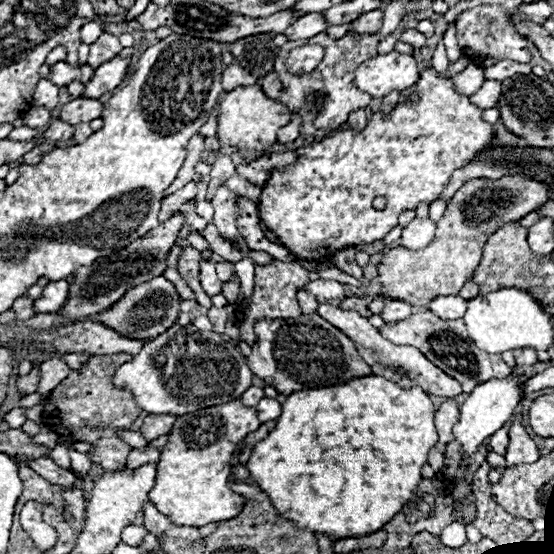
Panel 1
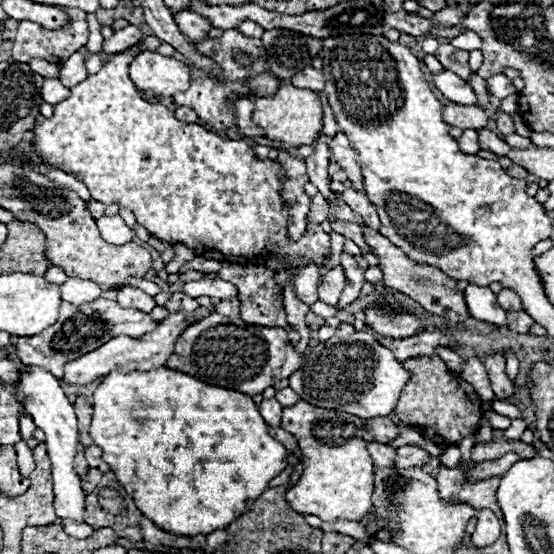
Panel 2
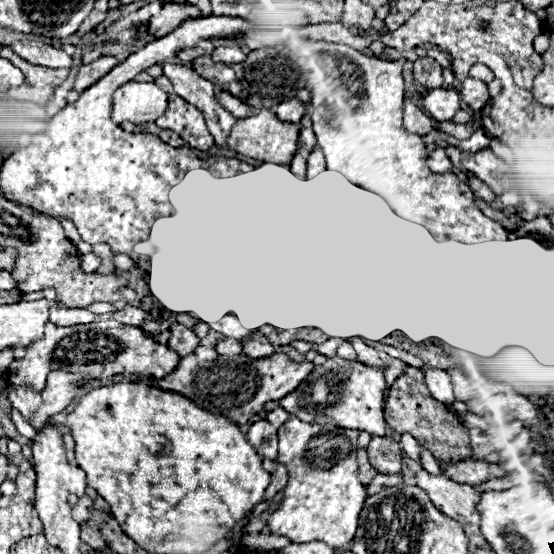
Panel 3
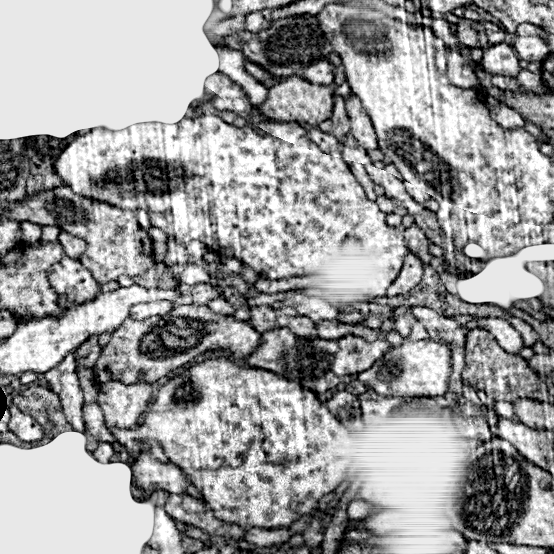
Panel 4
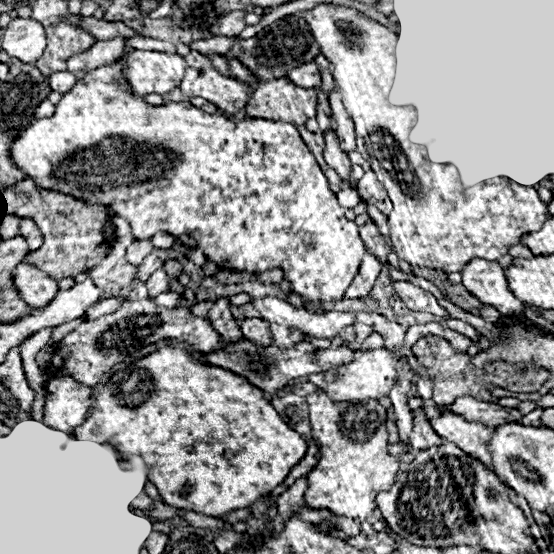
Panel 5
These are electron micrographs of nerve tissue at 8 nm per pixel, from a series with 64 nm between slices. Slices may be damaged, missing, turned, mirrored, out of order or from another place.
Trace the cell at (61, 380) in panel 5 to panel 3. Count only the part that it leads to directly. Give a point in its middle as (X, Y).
(36, 408)

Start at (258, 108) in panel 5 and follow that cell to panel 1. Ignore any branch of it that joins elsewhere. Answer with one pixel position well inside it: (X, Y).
(246, 118)

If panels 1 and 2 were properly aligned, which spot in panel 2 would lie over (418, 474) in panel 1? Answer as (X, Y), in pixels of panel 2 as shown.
(114, 470)

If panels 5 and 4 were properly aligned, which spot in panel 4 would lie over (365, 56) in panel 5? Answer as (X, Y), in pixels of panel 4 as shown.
(374, 50)

